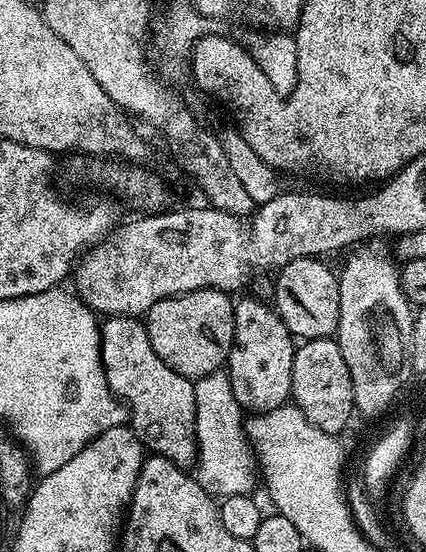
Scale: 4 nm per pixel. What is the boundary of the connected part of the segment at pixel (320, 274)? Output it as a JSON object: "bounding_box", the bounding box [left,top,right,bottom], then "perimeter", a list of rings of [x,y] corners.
{"bounding_box":[274,258,340,339],"perimeter":[[[299,258],[290,260],[286,265],[279,267],[276,278],[276,302],[274,309],[286,324],[286,328],[297,339],[331,338],[338,328],[338,316],[340,315],[340,284],[335,269],[327,266],[327,261],[320,258]]]}

